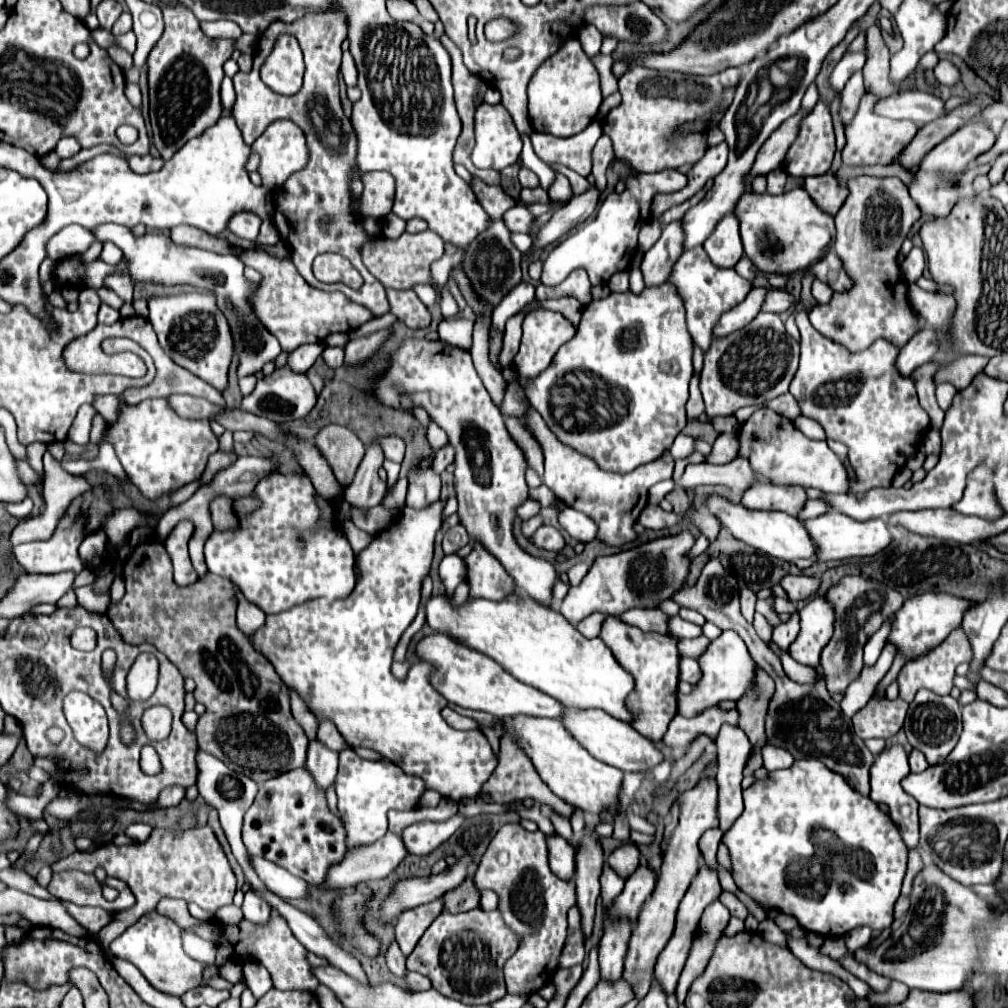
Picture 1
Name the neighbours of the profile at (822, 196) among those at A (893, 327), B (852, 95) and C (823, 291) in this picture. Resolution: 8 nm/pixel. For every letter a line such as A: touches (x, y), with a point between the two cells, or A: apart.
A: touches (844, 200)
B: apart
C: apart

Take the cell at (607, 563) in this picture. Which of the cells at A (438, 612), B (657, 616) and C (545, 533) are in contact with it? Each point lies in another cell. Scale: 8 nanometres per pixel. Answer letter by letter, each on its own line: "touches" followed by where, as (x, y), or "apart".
A: touches (565, 617)
B: touches (638, 607)
C: apart

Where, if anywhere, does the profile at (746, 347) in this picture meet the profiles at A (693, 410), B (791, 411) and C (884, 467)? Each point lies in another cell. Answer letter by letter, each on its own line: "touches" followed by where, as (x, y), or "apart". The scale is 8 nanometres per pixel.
A: touches (701, 393)
B: touches (778, 396)
C: touches (797, 367)

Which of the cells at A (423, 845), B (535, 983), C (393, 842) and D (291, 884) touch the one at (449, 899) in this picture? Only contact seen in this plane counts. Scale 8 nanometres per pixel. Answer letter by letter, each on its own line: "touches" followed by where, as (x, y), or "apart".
A: apart
B: touches (473, 882)
C: apart
D: apart

